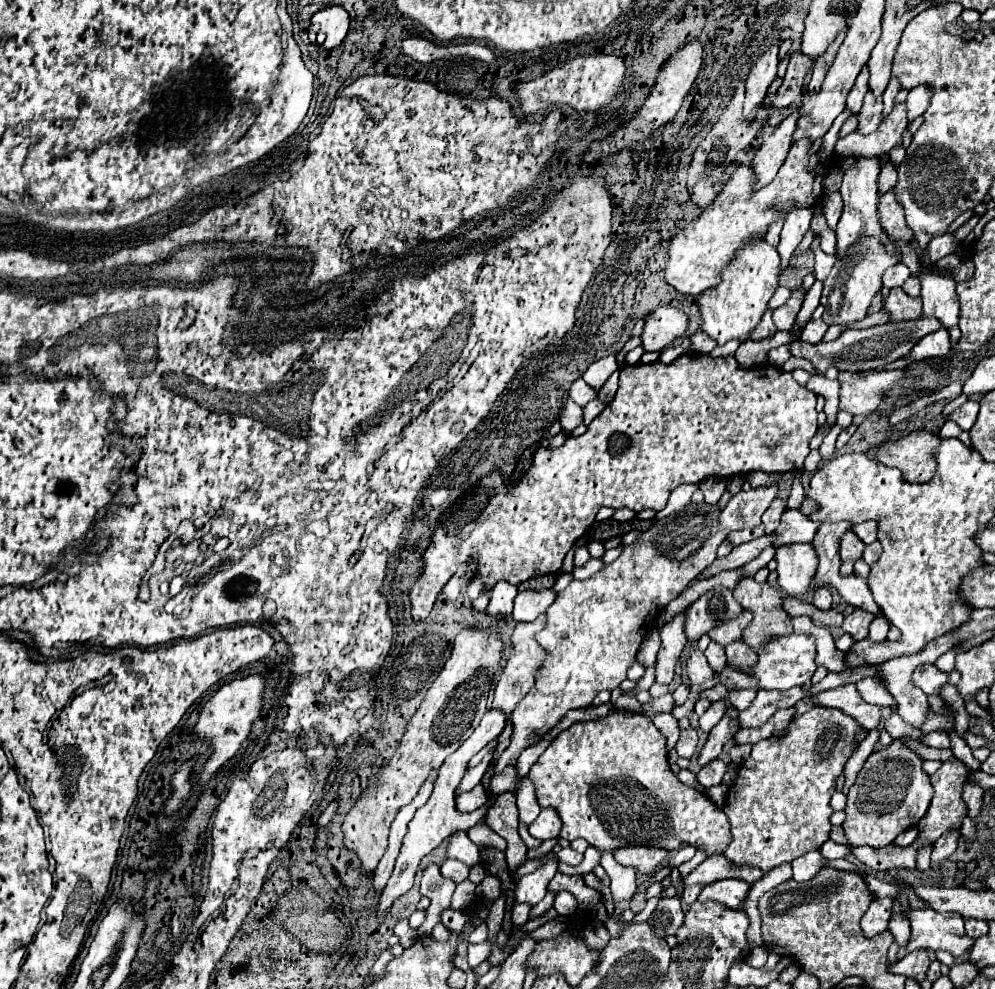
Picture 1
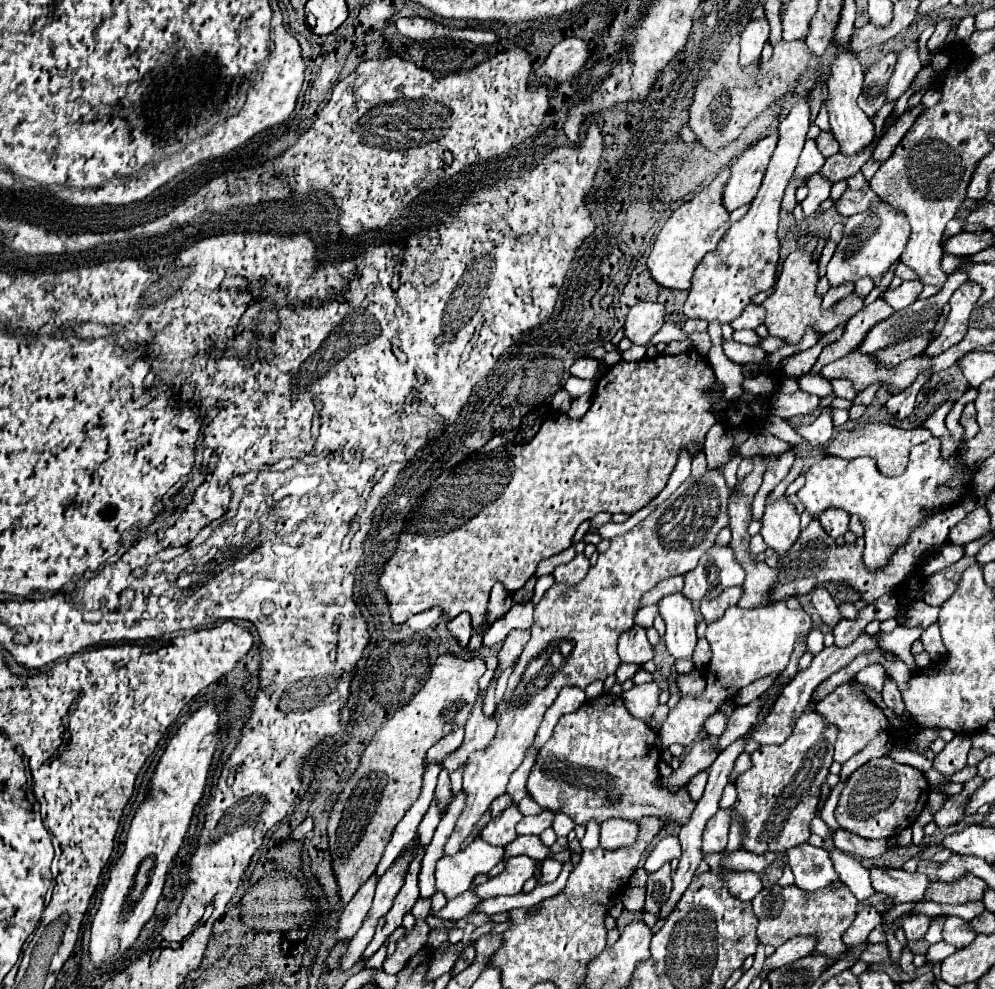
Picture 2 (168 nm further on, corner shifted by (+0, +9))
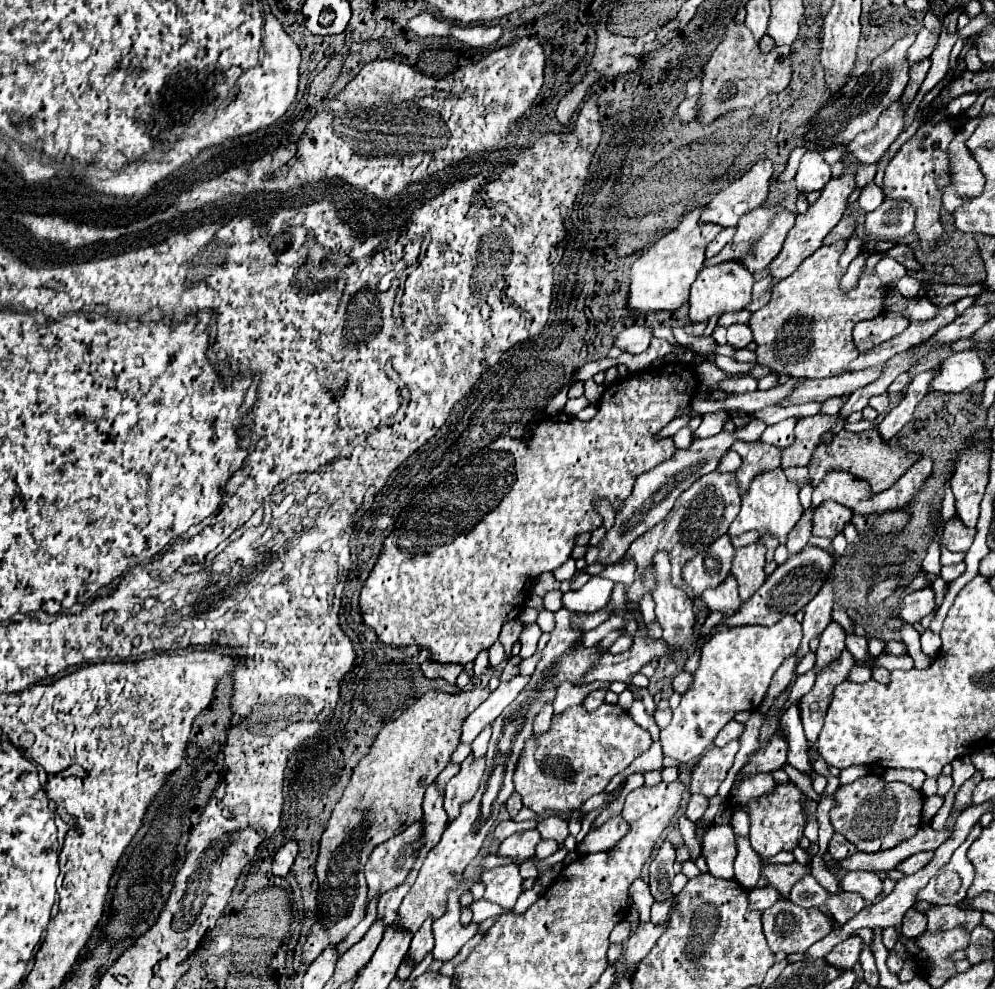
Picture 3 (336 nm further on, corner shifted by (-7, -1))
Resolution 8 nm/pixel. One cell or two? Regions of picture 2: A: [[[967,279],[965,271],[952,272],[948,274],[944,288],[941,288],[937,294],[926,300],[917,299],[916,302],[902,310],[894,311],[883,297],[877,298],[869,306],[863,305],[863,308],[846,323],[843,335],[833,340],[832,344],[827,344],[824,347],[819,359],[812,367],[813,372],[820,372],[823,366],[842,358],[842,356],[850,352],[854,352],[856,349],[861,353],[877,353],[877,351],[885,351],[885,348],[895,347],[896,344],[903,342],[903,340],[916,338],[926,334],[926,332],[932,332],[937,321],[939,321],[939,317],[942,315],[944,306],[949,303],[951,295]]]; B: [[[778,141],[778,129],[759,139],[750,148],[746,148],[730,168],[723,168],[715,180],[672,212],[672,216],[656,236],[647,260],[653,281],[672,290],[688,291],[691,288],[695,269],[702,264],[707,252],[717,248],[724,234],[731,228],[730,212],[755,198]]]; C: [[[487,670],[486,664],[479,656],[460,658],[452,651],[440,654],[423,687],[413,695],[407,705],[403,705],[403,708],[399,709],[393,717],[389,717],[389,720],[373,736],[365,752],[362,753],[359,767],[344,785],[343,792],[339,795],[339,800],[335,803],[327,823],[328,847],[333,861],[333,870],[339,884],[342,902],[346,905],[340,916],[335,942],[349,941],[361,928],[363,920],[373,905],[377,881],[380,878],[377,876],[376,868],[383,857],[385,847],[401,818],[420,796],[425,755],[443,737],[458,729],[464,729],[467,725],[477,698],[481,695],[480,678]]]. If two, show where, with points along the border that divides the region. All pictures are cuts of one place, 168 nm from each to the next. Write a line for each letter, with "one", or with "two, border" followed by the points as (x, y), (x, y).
A: two, border (894, 312), (887, 317), (880, 318), (865, 333), (856, 348)
B: two, border (730, 168), (730, 177), (722, 189), (722, 201), (729, 213)
C: two, border (375, 873), (358, 888), (346, 905)

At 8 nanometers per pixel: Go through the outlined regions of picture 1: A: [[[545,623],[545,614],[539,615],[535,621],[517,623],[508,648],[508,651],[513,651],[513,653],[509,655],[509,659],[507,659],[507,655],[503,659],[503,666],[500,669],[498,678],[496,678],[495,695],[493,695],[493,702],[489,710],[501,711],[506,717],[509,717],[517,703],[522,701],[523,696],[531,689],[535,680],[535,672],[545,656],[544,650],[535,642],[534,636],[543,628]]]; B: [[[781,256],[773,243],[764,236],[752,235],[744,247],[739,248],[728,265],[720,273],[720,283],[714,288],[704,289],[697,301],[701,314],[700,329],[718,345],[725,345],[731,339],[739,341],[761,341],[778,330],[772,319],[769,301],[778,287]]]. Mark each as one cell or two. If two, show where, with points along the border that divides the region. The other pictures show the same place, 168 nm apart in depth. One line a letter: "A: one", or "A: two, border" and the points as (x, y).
A: one
B: two, border (768, 308), (747, 336), (748, 339)

